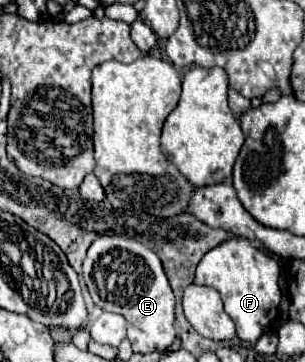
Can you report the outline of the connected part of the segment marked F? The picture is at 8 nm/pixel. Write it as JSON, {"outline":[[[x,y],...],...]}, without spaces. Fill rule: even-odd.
{"outline":[[[232,239],[202,257],[196,269],[194,283],[214,287],[224,301],[226,313],[236,325],[238,339],[256,343],[264,333],[270,331],[270,327],[274,327],[278,319],[278,305],[282,299],[278,277],[280,269],[272,255],[252,247],[246,239]]]}

